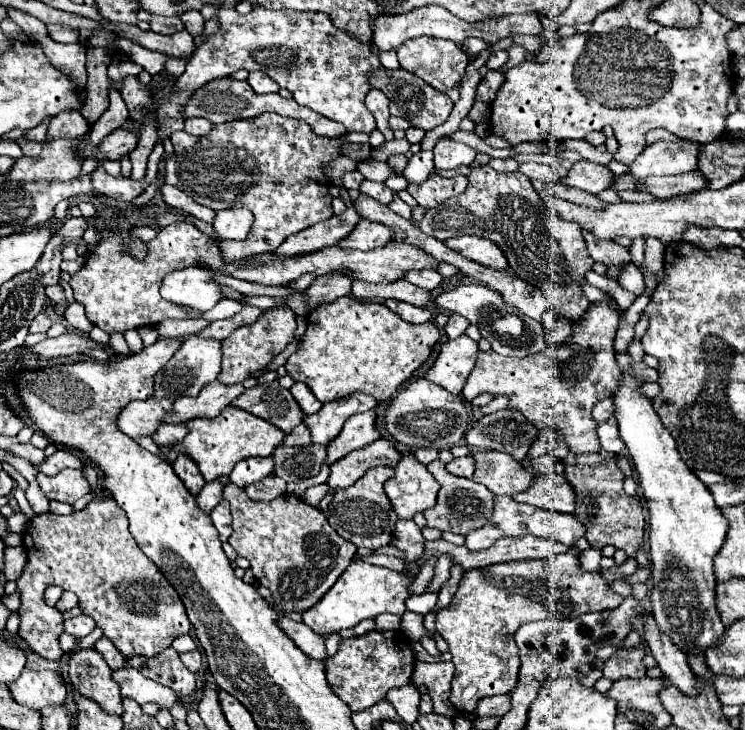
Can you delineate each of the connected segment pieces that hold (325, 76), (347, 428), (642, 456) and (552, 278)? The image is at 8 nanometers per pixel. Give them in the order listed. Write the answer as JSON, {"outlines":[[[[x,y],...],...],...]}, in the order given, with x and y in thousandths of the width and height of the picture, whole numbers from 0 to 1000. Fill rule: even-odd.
{"outlines":[[[[348,10],[334,19],[322,21],[317,12],[295,12],[293,18],[293,45],[290,48],[279,48],[268,67],[263,67],[260,78],[255,81],[255,86],[250,89],[247,103],[236,111],[236,127],[223,136],[217,141],[217,147],[212,149],[212,166],[217,166],[217,171],[212,174],[212,193],[220,196],[223,188],[228,188],[234,179],[247,177],[247,147],[250,138],[255,138],[258,127],[266,125],[271,116],[287,111],[287,108],[298,108],[311,103],[319,95],[330,95],[330,97],[354,97],[357,103],[362,103],[376,119],[389,122],[395,127],[395,136],[408,144],[416,147],[424,155],[432,155],[435,160],[459,168],[467,182],[472,179],[483,179],[483,182],[499,182],[505,177],[505,166],[499,160],[499,155],[491,149],[489,144],[489,133],[497,125],[497,114],[494,114],[494,100],[499,92],[510,92],[510,81],[497,70],[497,62],[486,62],[483,56],[478,56],[475,51],[464,48],[462,42],[451,40],[448,32],[443,29],[443,23],[438,23],[438,18],[424,18],[424,15],[400,15],[395,12],[358,12]]],[[[502,560],[464,574],[456,596],[448,604],[443,604],[443,610],[438,612],[440,626],[438,626],[435,634],[446,637],[454,629],[464,626],[470,618],[486,615],[486,612],[502,607],[505,601],[510,601],[510,593],[507,593],[502,577],[505,577],[505,563]]],[[[824,478],[824,486],[832,505],[830,536],[821,547],[824,571],[830,577],[830,593],[848,626],[872,703],[875,842],[883,859],[905,873],[918,892],[945,892],[948,884],[964,881],[974,862],[961,834],[961,788],[956,768],[972,744],[977,714],[961,695],[948,664],[915,632],[902,596],[878,566],[875,549],[859,536],[864,525],[848,514],[848,489],[843,481]]],[[[636,229],[628,240],[628,259],[585,286],[574,286],[561,311],[591,330],[617,322],[642,322],[668,333],[693,379],[733,399],[736,421],[773,440],[787,426],[792,412],[781,404],[781,385],[795,368],[795,352],[776,308],[754,303],[736,289],[730,275],[717,262],[711,245],[698,237],[668,237],[660,229]]]]}

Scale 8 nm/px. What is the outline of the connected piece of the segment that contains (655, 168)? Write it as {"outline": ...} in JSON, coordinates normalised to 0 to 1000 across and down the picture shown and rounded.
{"outline":[[[910,193],[910,196],[878,196],[867,201],[867,207],[843,229],[843,237],[851,248],[862,248],[872,240],[913,240],[932,234],[937,229],[937,204],[940,199],[932,193]]]}

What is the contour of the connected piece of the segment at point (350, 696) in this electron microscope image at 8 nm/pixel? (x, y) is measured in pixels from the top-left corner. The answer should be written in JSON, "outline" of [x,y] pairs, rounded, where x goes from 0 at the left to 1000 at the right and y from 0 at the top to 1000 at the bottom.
{"outline":[[[497,864],[483,873],[462,875],[451,897],[435,911],[443,944],[478,977],[513,960],[521,944],[550,936],[556,892],[540,864]]]}

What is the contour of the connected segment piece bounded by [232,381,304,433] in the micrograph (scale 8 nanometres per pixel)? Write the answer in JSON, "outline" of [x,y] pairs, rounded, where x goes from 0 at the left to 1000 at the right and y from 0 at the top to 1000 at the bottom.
{"outline":[[[373,522],[330,533],[311,549],[311,555],[370,582],[381,593],[389,593],[408,574],[408,566],[403,563],[392,538],[379,533]]]}

